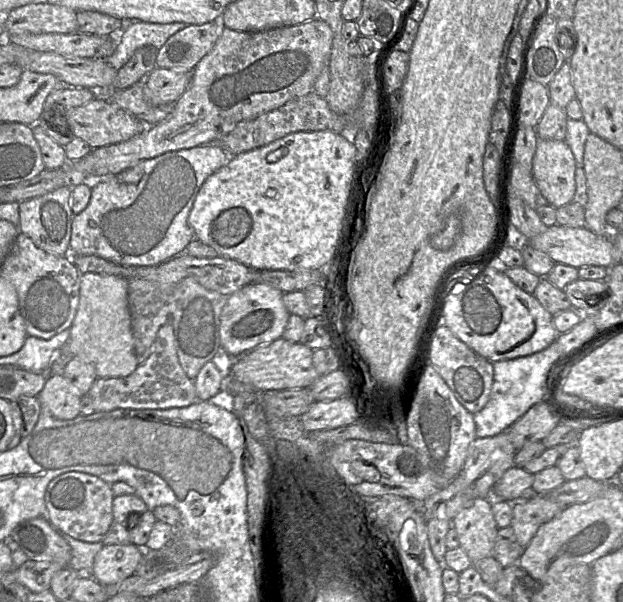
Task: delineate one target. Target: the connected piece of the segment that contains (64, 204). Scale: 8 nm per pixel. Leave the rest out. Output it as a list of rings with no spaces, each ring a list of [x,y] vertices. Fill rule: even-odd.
[[[60,187],[52,192],[20,202],[19,231],[27,235],[40,249],[55,256],[69,255],[72,220],[71,209],[72,188]]]

